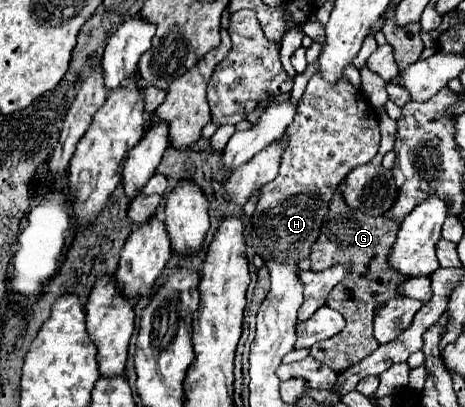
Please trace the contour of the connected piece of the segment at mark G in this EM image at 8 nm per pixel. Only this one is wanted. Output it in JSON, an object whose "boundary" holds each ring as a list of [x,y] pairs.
{"boundary":[[[342,191],[334,193],[336,197],[328,203],[326,221],[320,227],[320,235],[316,243],[310,247],[310,271],[324,271],[332,265],[350,265],[350,273],[330,291],[326,305],[334,307],[346,319],[346,327],[342,333],[320,341],[310,347],[310,355],[322,363],[326,363],[334,373],[346,371],[350,365],[362,361],[370,351],[378,349],[378,341],[372,337],[374,311],[388,299],[398,299],[402,293],[400,285],[408,279],[406,275],[394,271],[388,265],[388,255],[396,241],[400,223],[388,217],[370,217],[362,211],[350,211],[346,205]]]}

